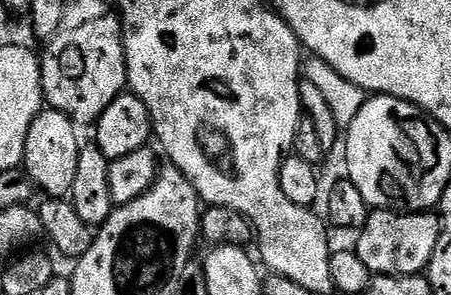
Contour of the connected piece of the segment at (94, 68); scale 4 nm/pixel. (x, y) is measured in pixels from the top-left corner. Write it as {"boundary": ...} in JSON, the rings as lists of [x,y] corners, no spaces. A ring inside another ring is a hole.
{"boundary":[[[116,16],[97,17],[94,21],[85,21],[73,30],[62,31],[44,46],[45,53],[40,54],[41,59],[41,86],[45,105],[57,109],[67,115],[78,126],[92,126],[115,103],[120,93],[126,92],[129,79],[129,68],[125,66],[125,39],[123,26]]]}

